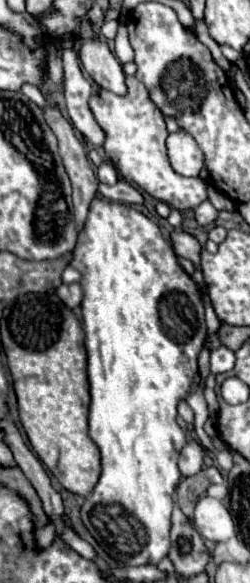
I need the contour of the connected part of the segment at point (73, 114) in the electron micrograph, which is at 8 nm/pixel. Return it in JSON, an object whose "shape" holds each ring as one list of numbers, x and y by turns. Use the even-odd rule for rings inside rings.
{"shape":[[73,47,63,49,63,71,65,71,63,93,65,93,65,103,67,103,67,113,71,117,71,123,85,137,85,141,93,145,103,145,105,133,97,125,89,109,89,97,93,93,93,87,83,77,79,67,79,57,73,51]]}

